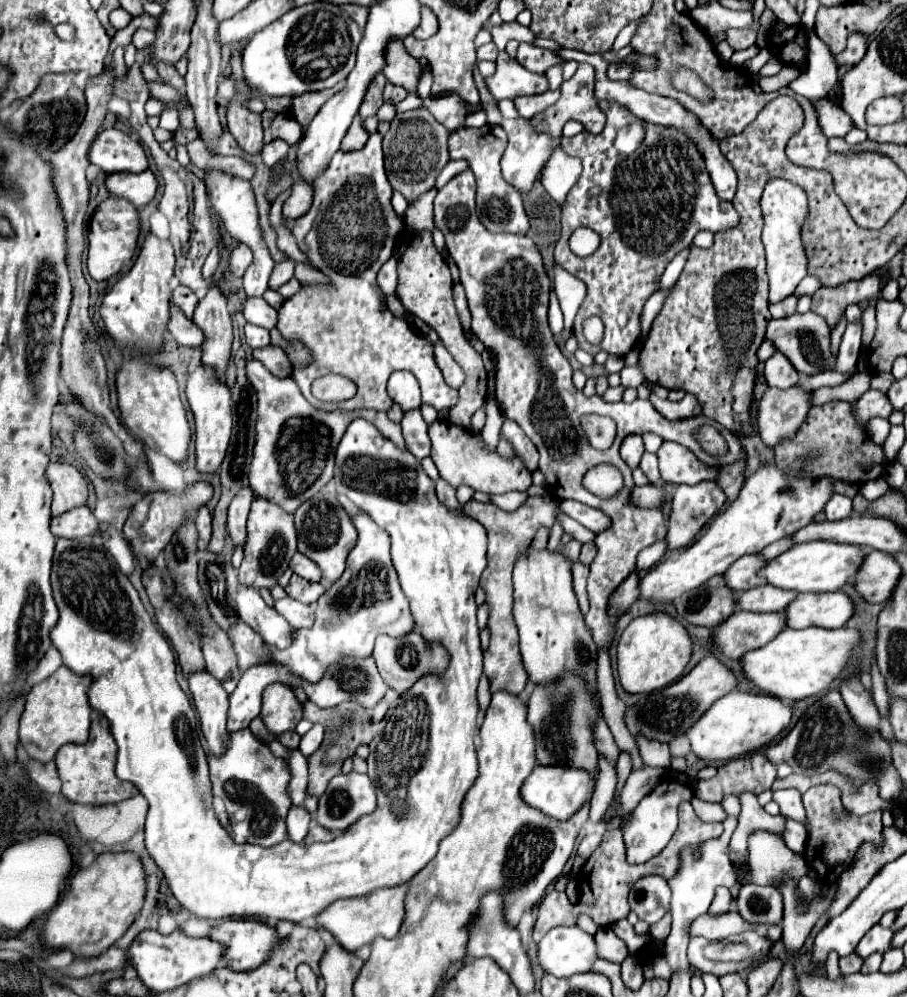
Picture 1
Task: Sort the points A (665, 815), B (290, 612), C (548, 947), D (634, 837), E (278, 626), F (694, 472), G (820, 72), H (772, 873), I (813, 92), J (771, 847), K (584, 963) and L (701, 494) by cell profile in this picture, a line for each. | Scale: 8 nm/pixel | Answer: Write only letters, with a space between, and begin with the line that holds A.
A D
B
C K
E
F
G I
H J
L

